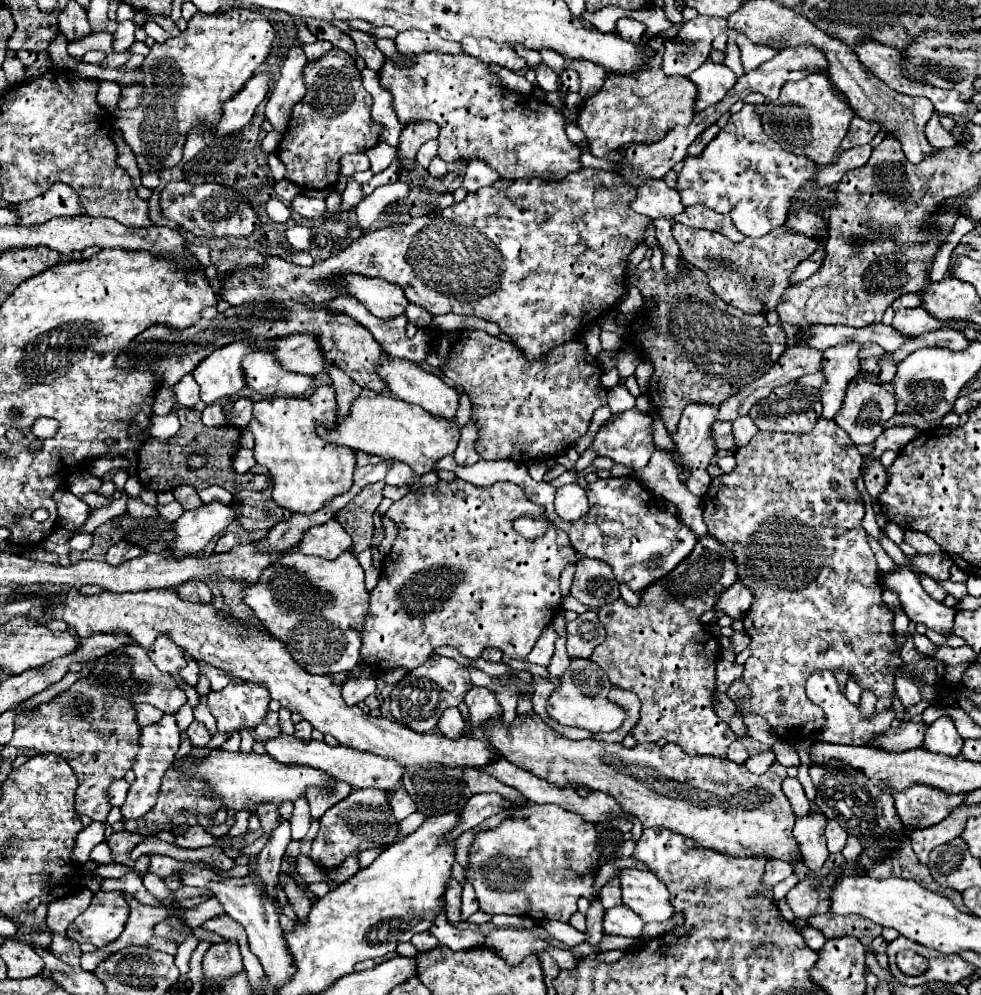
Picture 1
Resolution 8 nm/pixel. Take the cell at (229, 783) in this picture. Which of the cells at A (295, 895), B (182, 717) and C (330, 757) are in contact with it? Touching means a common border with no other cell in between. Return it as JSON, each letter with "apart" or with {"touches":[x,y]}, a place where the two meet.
{"A":"apart","B":"apart","C":{"touches":[300,765]}}

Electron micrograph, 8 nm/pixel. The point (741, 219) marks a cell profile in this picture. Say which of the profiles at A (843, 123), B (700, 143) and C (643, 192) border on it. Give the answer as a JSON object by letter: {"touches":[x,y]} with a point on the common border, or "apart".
{"A":{"touches":[783,148]},"B":{"touches":[705,146]},"C":{"touches":[680,197]}}

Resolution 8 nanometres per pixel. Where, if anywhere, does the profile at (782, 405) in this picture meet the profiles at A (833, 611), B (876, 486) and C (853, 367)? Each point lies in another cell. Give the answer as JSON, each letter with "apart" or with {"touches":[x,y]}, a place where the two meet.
{"A":{"touches":[790,431]},"B":"apart","C":{"touches":[821,401]}}

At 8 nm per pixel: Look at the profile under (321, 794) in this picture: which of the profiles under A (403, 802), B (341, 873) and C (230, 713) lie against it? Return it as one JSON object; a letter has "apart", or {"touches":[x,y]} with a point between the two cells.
{"A":"apart","B":"apart","C":"apart"}

